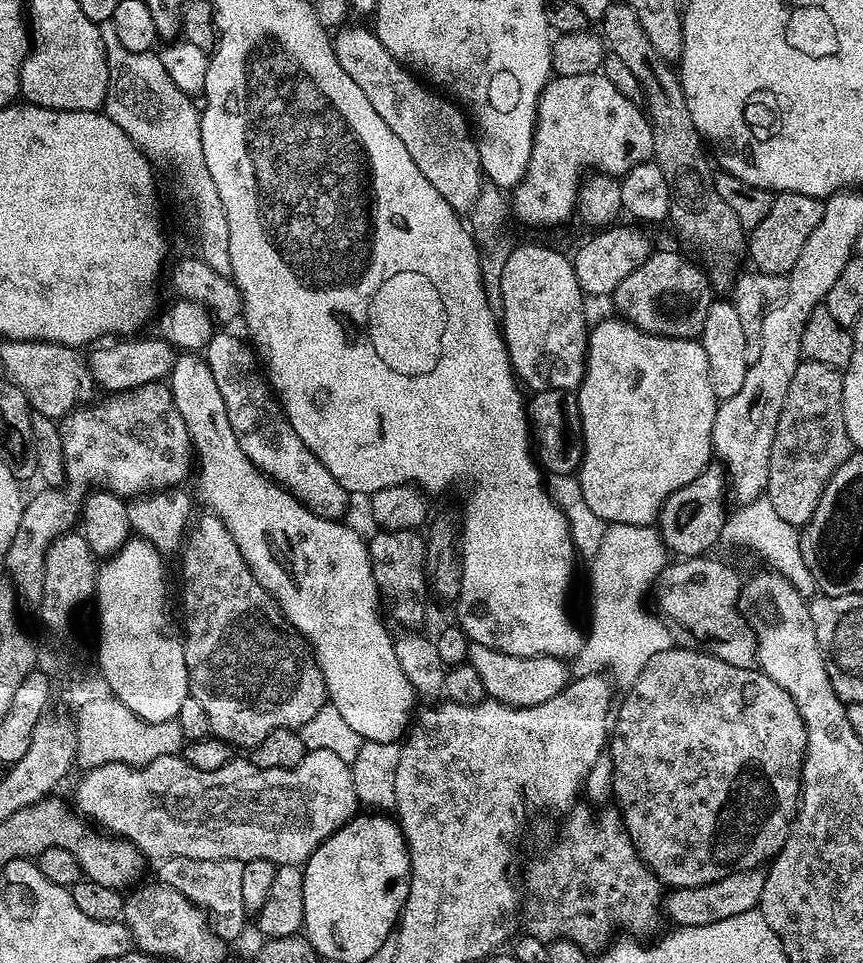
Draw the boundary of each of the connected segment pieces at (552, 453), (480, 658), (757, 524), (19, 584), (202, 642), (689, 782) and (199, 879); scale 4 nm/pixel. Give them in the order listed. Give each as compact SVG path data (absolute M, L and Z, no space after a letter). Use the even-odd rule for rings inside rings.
M542 390L527 401L528 423L534 441L534 455L543 471L548 474L579 473L584 457L582 418L578 410L576 392ZM533 399L533 400L532 400Z
M469 643L466 662L478 670L478 678L482 678L482 686L486 686L486 697L515 708L550 702L554 694L570 683L569 665L559 656L515 656L490 646Z
M767 495L751 500L749 504L741 504L729 515L720 535L721 541L728 544L745 544L752 552L760 552L769 560L771 567L786 577L791 584L806 598L817 595L818 589L814 582L814 574L810 574L806 562L802 562L802 546L797 525L785 522L770 506Z
M167 383L143 384L108 398L97 404L77 406L64 417L60 433L66 486L45 487L40 490L44 492L24 505L22 522L6 557L8 572L13 576L11 579L23 603L25 600L36 606L43 601L46 550L63 532L77 527L84 498L90 490L136 498L153 490L183 485L188 471L191 468L193 471L192 439L186 430L186 422L182 422L182 414L178 414L174 406L172 389Z
M211 514L198 520L189 527L178 556L184 575L182 639L188 690L206 710L209 730L215 739L226 741L236 750L251 750L274 730L299 730L303 724L309 724L328 700L327 686L311 644L289 624L276 599L254 578L230 530Z
M673 646L650 658L638 674L637 680L626 688L624 701L621 704L619 701L614 712L614 723L610 728L612 790L618 811L624 817L624 828L634 842L636 855L660 879L661 885L672 890L701 888L713 884L735 872L767 865L780 853L800 803L800 771L804 768L806 750L806 726L802 714L798 714L798 706L794 706L790 694L786 694L786 690L782 690L782 686L778 686L774 678L755 667L730 666L730 662L722 662L706 650L692 648Z
M173 856L171 860L165 860L159 865L159 883L173 888L186 897L191 904L204 909L210 917L213 932L225 942L233 942L244 932L244 919L246 913L242 906L242 863L238 860L195 860L194 858L182 858Z

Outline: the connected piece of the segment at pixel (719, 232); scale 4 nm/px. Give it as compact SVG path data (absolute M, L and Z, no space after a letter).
M613 2L605 10L602 23L602 36L611 55L622 58L622 62L634 70L634 78L638 78L644 91L643 103L646 105L646 115L652 125L654 138L654 163L662 170L662 174L666 174L666 182L672 188L668 211L671 223L676 223L676 228L686 243L693 244L700 251L699 259L711 283L717 289L727 289L738 272L736 256L743 257L746 252L746 230L738 222L734 210L722 202L714 187L714 168L708 165L708 160L704 157L706 144L694 126L694 118L690 118L690 106L686 106L686 94L680 85L677 69L664 60L658 50L654 50L631 3Z

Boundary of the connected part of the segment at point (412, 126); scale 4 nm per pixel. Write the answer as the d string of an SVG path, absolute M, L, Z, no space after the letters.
M351 24L341 27L332 41L342 70L362 86L362 94L370 98L370 106L378 110L382 122L402 138L402 146L410 150L410 158L414 158L414 166L426 174L426 182L450 202L457 214L471 213L486 177L469 117L449 97L433 90L405 65L399 64L371 27Z

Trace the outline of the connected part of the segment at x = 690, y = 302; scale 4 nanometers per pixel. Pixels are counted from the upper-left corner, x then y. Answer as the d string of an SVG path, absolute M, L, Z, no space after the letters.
M653 251L634 274L626 274L626 278L618 282L610 297L620 311L617 313L643 332L655 336L699 337L706 322L706 310L710 310L714 299L714 288L705 269L693 260L676 252Z

